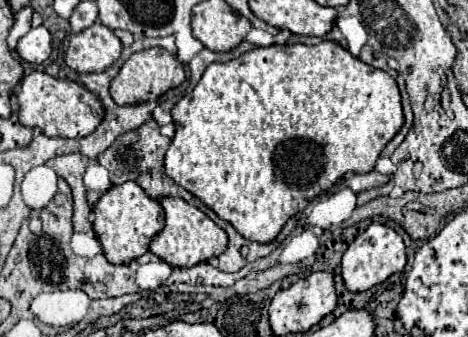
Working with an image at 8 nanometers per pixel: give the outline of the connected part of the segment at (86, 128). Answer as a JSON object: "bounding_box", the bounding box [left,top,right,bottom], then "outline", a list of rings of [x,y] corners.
{"bounding_box":[18,72,104,138],"outline":[[[30,72],[24,76],[18,90],[20,104],[20,124],[30,128],[40,128],[46,136],[62,136],[62,138],[84,138],[96,130],[96,126],[104,120],[104,106],[100,98],[80,86],[74,80],[52,78],[46,72]]]}

